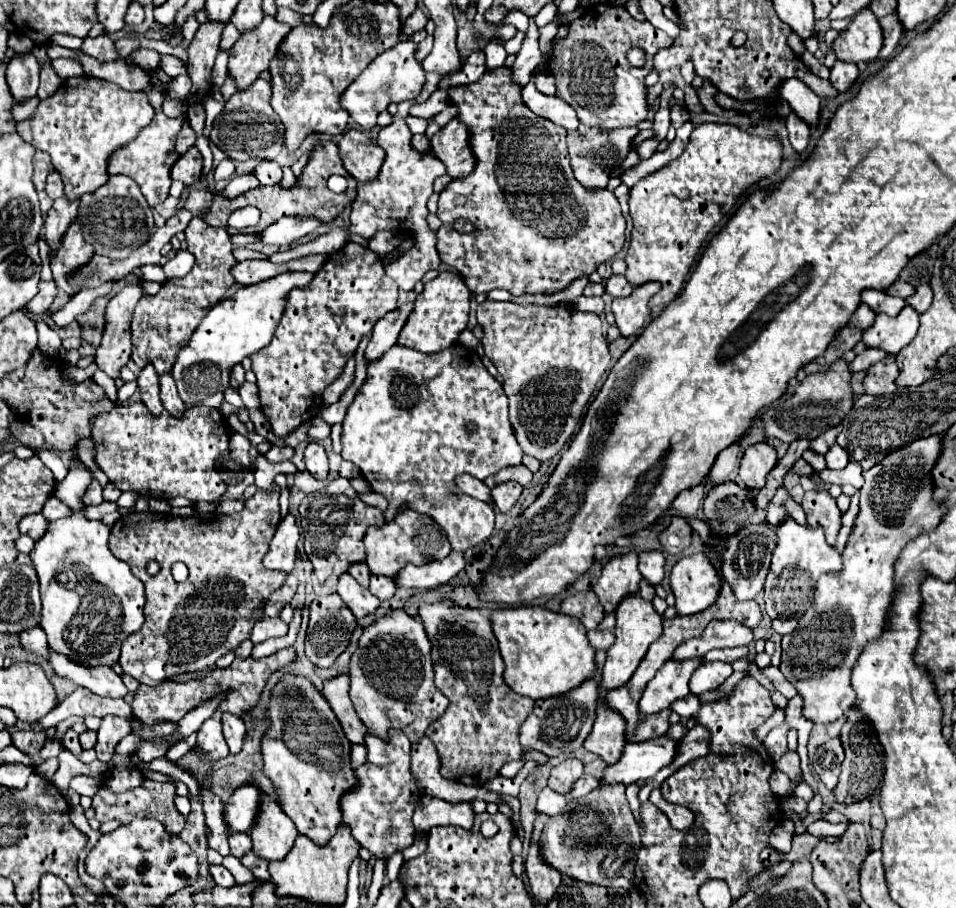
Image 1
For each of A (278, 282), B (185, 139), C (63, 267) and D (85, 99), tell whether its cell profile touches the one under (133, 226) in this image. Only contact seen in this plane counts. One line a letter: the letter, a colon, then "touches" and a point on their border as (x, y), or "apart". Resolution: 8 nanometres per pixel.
A: apart
B: apart
C: touches (83, 236)
D: touches (96, 188)

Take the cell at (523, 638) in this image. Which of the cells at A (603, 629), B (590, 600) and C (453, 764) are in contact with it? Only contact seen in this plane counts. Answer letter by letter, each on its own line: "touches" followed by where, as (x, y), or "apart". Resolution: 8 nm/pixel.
A: touches (589, 643)
B: touches (574, 617)
C: touches (504, 664)

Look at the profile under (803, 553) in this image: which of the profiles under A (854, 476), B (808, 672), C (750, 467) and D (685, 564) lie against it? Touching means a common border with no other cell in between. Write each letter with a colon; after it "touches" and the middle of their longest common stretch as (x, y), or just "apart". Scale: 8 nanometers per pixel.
A: apart
B: touches (836, 572)
C: apart
D: apart

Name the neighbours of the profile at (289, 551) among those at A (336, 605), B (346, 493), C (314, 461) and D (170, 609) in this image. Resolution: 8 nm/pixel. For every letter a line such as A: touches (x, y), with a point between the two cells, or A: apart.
A: apart
B: touches (299, 526)
C: apart
D: touches (267, 551)

